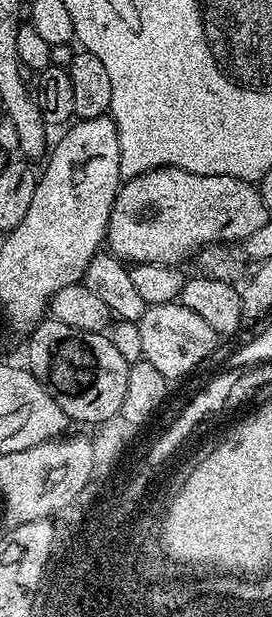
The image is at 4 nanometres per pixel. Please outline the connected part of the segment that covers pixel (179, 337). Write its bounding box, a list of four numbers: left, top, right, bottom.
[137,303,217,379]

